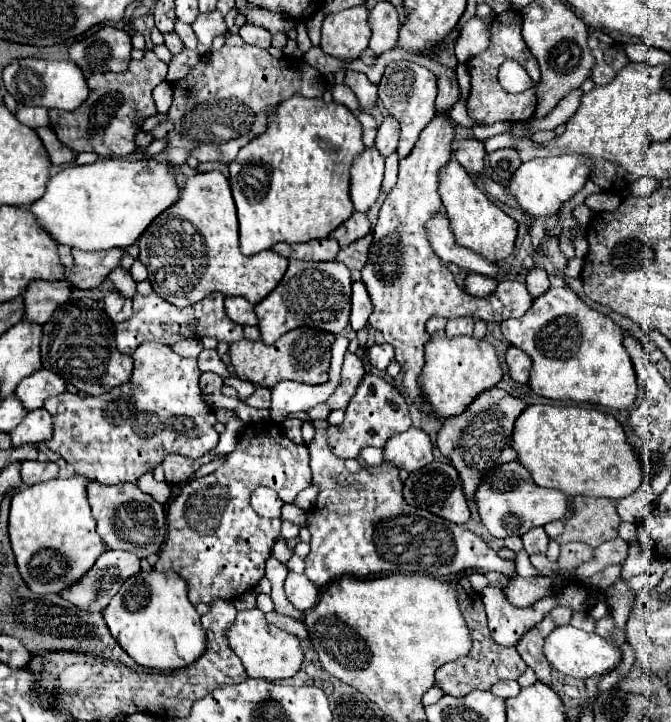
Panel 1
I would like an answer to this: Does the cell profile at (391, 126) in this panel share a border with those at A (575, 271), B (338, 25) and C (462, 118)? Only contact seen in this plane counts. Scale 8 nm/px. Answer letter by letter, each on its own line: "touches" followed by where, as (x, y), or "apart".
A: apart
B: apart
C: apart

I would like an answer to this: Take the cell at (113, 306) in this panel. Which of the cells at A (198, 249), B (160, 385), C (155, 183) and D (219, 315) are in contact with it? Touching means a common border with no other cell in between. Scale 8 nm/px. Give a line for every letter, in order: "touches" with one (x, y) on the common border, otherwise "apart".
A: apart
B: apart
C: apart
D: touches (131, 314)

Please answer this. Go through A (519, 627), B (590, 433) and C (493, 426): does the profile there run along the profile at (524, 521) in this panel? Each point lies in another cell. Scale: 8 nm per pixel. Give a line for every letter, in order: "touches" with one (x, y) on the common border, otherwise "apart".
A: apart
B: touches (541, 485)
C: touches (488, 472)

